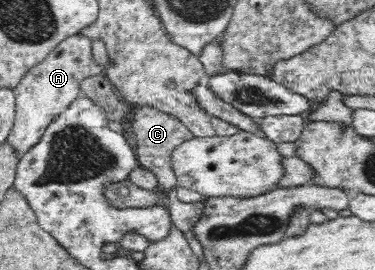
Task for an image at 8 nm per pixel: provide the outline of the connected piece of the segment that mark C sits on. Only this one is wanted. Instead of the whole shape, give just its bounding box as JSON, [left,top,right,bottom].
[131,106,193,196]

